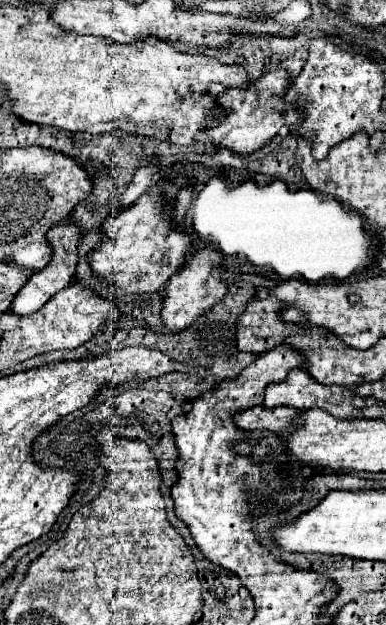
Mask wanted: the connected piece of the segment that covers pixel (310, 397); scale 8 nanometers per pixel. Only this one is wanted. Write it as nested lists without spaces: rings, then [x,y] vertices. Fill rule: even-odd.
[[[293,369],[293,371],[289,371],[285,381],[269,385],[265,391],[265,407],[279,407],[279,405],[297,407],[297,409],[319,407],[319,409],[325,409],[327,413],[331,413],[333,417],[353,419],[355,411],[359,411],[359,407],[361,407],[361,399],[349,387],[339,387],[339,385],[327,387],[327,385],[317,383],[305,369]]]

